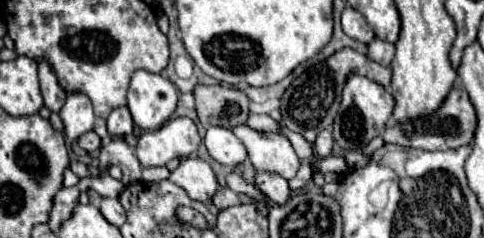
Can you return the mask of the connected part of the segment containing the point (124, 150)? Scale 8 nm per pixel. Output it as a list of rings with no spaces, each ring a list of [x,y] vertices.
[[[113,137],[99,151],[99,167],[105,169],[109,165],[119,165],[123,169],[123,183],[125,185],[141,179],[141,165],[139,165],[133,149],[121,137]]]

